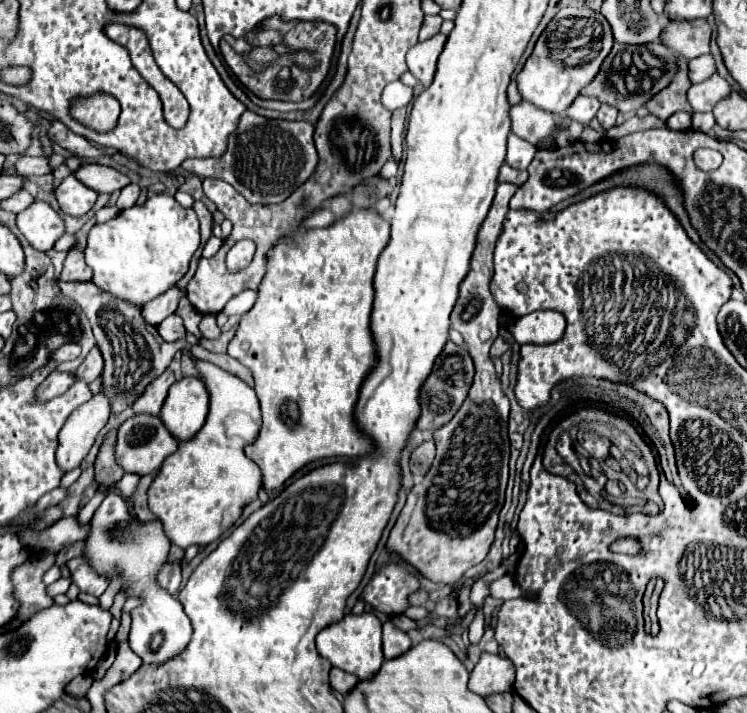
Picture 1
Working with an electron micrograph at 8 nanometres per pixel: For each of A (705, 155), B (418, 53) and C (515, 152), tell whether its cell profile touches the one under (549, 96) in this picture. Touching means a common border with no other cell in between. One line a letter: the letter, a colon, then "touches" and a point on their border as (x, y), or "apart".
A: apart
B: apart
C: apart

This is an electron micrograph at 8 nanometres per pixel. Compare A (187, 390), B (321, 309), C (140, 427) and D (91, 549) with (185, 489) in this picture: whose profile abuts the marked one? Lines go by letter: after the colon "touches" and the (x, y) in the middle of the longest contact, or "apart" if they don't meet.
A: touches (207, 410)
B: touches (253, 461)
C: touches (169, 455)
D: touches (163, 530)

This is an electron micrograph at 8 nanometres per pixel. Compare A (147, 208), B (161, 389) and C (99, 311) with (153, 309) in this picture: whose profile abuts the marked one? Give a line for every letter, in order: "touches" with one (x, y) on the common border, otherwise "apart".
A: touches (157, 296)
B: apart
C: touches (145, 319)

